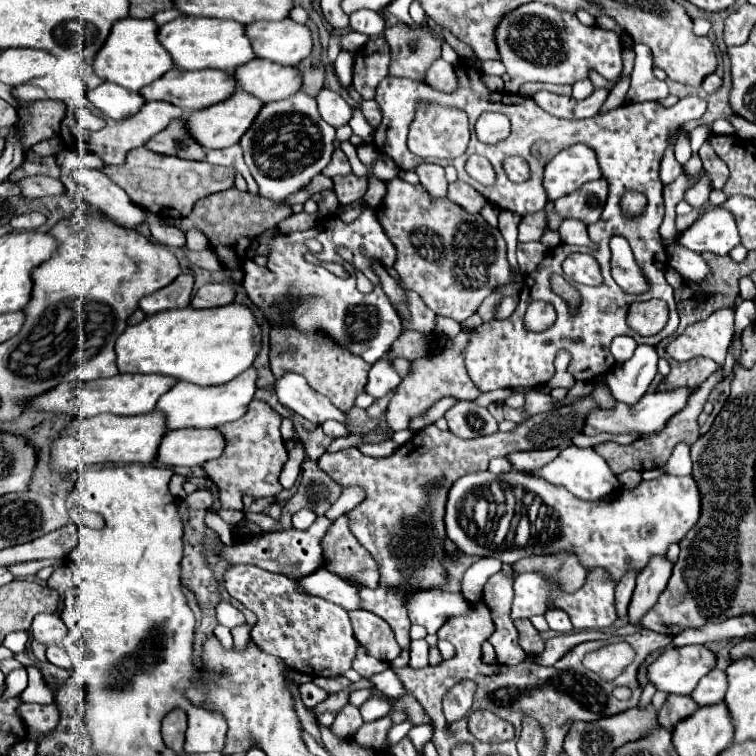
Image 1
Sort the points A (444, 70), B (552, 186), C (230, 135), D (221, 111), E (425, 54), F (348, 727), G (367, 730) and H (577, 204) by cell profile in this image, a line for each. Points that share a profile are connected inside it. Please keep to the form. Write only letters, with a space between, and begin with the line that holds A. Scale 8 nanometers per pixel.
A
B
C D
E
F
G
H

